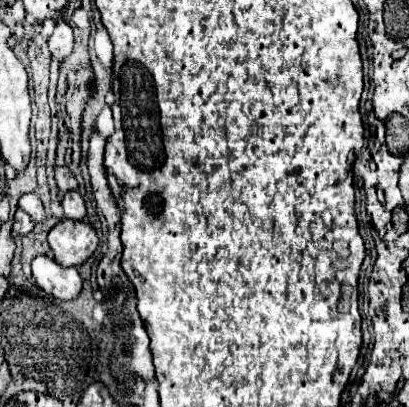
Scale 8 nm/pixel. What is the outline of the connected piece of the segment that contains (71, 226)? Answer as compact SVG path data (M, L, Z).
M61 219L49 231L49 245L53 257L63 267L79 267L85 263L97 249L97 233L85 221Z

